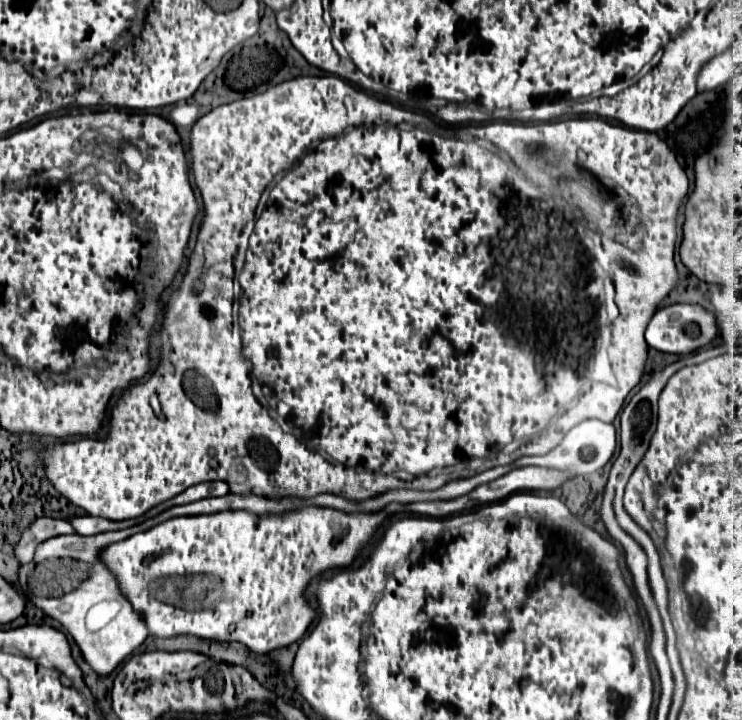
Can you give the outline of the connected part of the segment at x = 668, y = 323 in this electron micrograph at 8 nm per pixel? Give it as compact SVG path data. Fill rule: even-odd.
M687 303L661 307L659 311L655 311L655 315L651 317L645 329L645 341L649 347L663 353L677 353L677 355L685 355L707 345L715 335L717 335L717 325L715 325L713 313L705 311L699 305L687 305Z

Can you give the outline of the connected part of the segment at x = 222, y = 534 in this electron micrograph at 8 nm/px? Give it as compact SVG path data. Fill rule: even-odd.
M519 467L519 469L513 469L509 471L507 475L495 479L495 481L489 481L489 483L483 483L479 487L475 487L471 493L467 495L461 495L461 497L455 497L451 501L417 501L417 503L391 503L391 505L385 505L379 513L343 513L343 511L337 511L337 509L331 509L331 507L315 507L315 505L305 505L301 509L295 509L295 511L287 511L287 513L267 513L267 515L257 515L257 513L249 513L249 511L221 511L221 513L213 513L213 515L193 515L193 517L173 517L173 519L167 519L147 531L141 531L141 533L135 533L119 543L113 543L109 547L105 547L101 553L99 553L99 559L101 563L113 573L113 577L117 579L117 585L121 589L121 593L125 595L125 599L131 603L131 607L145 619L147 623L147 629L149 629L149 637L161 637L161 639L169 639L169 637L179 637L179 635L193 635L193 637L199 637L199 639L215 639L215 641L221 641L221 643L243 643L249 651L253 653L259 653L259 655L265 655L265 653L271 653L275 649L281 649L281 647L287 647L291 643L295 643L297 639L303 637L303 633L307 631L309 623L313 621L315 617L315 611L305 603L303 599L303 589L307 587L307 583L327 571L327 569L333 569L333 567L347 567L351 565L351 561L355 559L355 555L359 553L359 549L367 543L367 539L375 533L375 529L391 515L399 515L399 513L417 513L417 515L427 515L427 517L447 517L447 515L453 515L453 513L459 513L459 511L471 511L479 505L485 505L485 503L495 503L495 501L501 501L505 497L509 497L511 493L517 493L517 491L553 491L555 485L561 485L561 473L557 469L545 469L545 467ZM193 577L201 577L201 581L213 581L213 587L205 587L205 595L197 595L197 587L191 585Z

